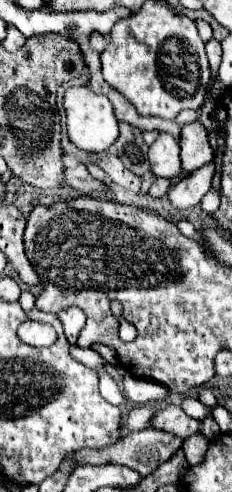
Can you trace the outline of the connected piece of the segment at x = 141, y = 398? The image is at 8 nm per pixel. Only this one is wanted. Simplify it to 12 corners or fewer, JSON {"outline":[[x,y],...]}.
{"outline":[[126,374],[126,398],[134,404],[156,402],[168,394],[166,386]]}

